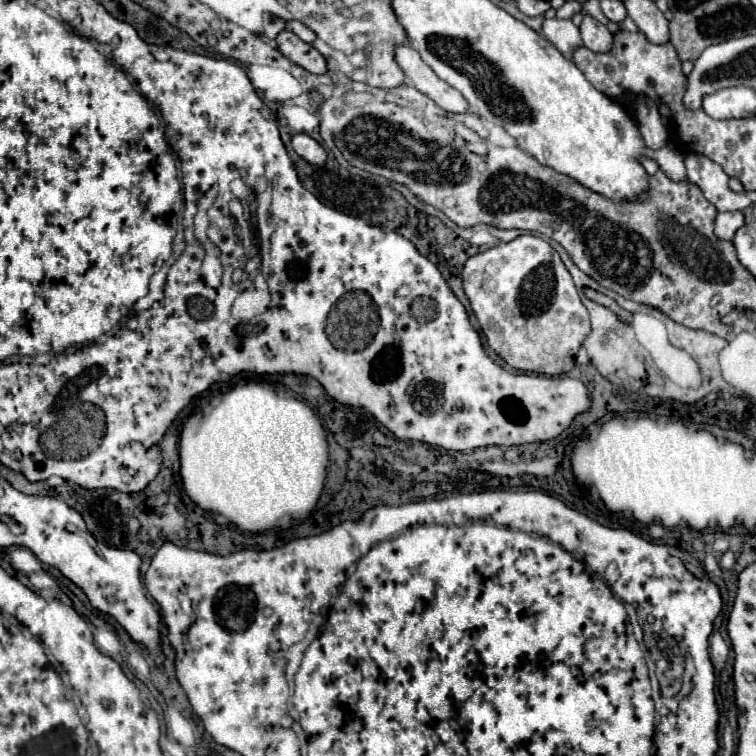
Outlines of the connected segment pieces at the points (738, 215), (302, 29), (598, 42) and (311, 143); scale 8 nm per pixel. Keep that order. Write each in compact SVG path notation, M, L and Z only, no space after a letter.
M733 211L733 213L717 213L715 217L715 235L719 239L733 239L735 231L745 223L745 217L741 211Z
M289 21L287 27L289 27L297 37L301 37L305 43L313 43L313 41L315 41L315 33L313 33L307 25L303 25L301 21Z
M585 15L581 25L581 37L583 37L583 45L595 53L607 53L611 49L613 43L613 35L609 33L609 29L599 23L597 19L593 19L591 15Z
M305 133L295 135L295 137L291 139L291 145L293 145L293 149L295 149L297 155L301 155L303 159L307 159L307 161L313 163L313 165L323 165L325 159L327 159L325 149L323 149L313 137L309 137L309 135L305 135Z

